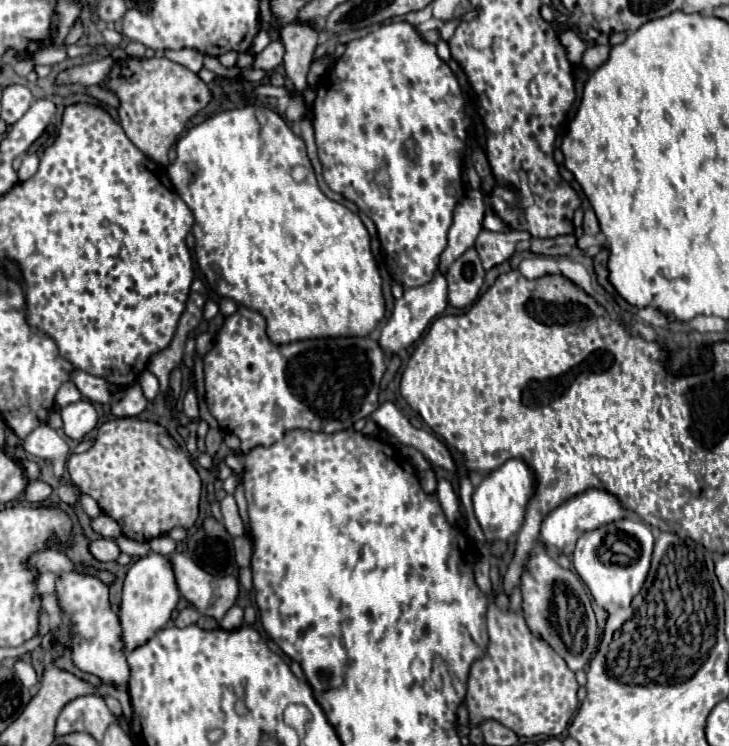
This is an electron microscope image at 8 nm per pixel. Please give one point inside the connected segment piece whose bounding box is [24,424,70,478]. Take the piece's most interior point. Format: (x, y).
(44, 442)

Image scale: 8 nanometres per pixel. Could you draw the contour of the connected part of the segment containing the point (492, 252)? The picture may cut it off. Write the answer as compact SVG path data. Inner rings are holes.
M482 230L476 238L476 248L478 248L484 268L490 270L492 266L498 266L504 260L508 260L515 251L516 242L520 242L522 236L525 236L525 240L532 238L527 231L490 232L490 230Z

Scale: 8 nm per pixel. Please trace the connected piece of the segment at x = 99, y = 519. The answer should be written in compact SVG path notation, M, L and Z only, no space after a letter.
M100 512L96 518L90 520L90 524L92 524L92 530L94 530L96 534L100 534L102 538L112 538L112 540L116 540L116 538L120 536L120 526L118 526L106 512Z

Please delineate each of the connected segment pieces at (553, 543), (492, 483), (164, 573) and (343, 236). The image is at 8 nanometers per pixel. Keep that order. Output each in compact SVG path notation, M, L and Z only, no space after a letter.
M590 488L590 490L584 490L582 494L566 500L564 504L560 504L556 510L552 510L544 518L542 528L540 528L540 540L542 540L542 544L546 544L546 550L554 558L560 554L570 554L570 552L574 552L574 540L578 540L578 536L582 532L588 532L590 528L600 528L602 524L610 524L628 514L630 512L620 504L620 500L614 494L610 494L606 490Z
M510 458L500 468L492 470L472 496L474 514L484 530L486 540L488 542L510 540L510 536L520 530L520 526L524 522L526 506L530 502L530 496L534 496L534 494L536 494L536 474L524 460Z
M148 552L146 556L138 558L130 566L124 578L122 604L120 604L120 614L118 614L120 624L122 624L122 640L126 644L124 650L130 652L138 648L138 644L144 644L146 640L150 640L150 636L154 636L154 632L158 632L170 620L170 614L176 608L178 600L180 600L180 592L176 586L170 556Z
M244 106L236 110L228 110L208 118L206 122L188 130L176 144L178 158L170 164L168 172L174 182L176 192L188 204L194 214L194 236L196 236L196 260L200 270L204 272L210 288L222 296L232 298L234 302L260 312L266 318L266 334L274 344L288 344L296 340L312 340L312 338L346 338L346 336L366 336L374 332L378 322L384 318L386 304L382 296L382 278L376 266L376 260L370 252L370 236L366 226L362 224L360 216L350 212L346 206L326 198L318 186L316 175L310 158L306 154L304 140L292 132L292 128L270 108L264 106Z

